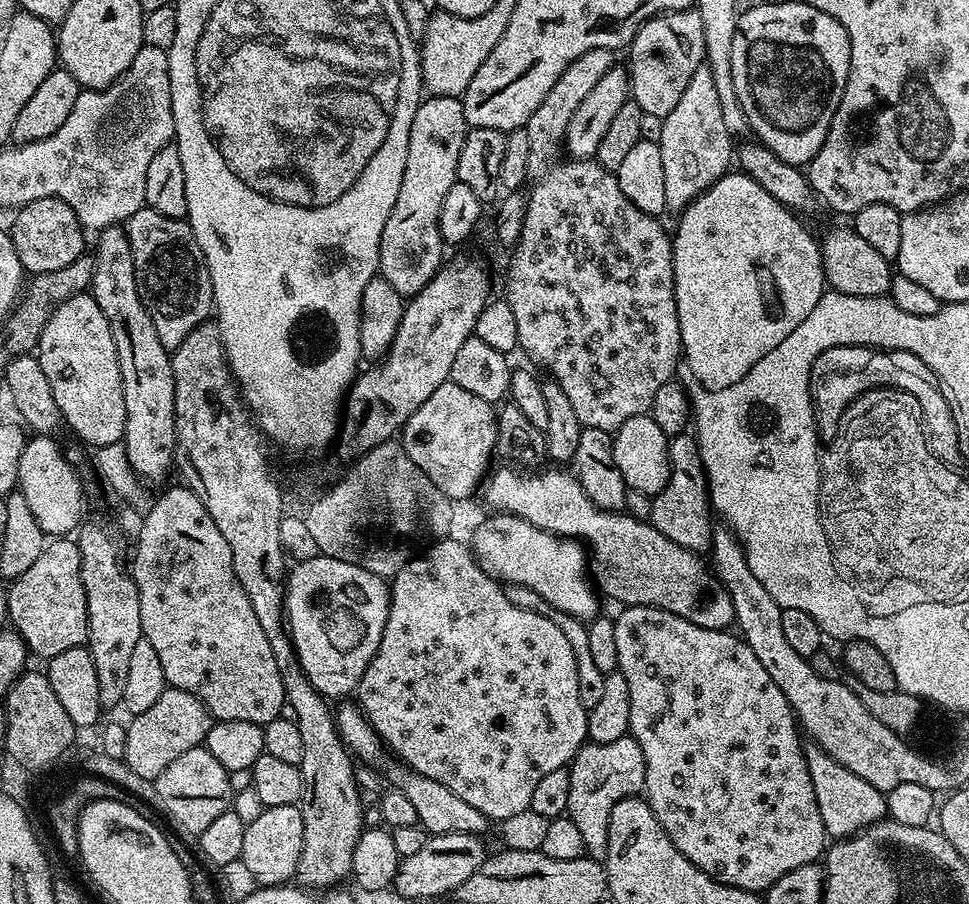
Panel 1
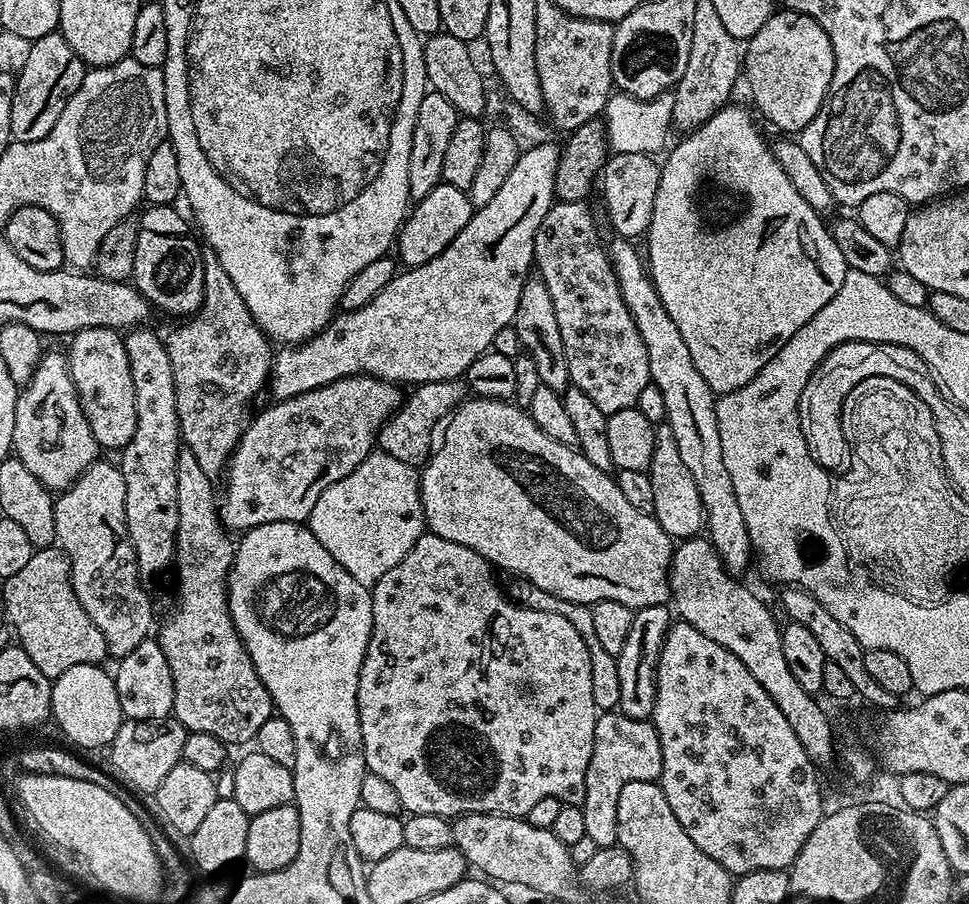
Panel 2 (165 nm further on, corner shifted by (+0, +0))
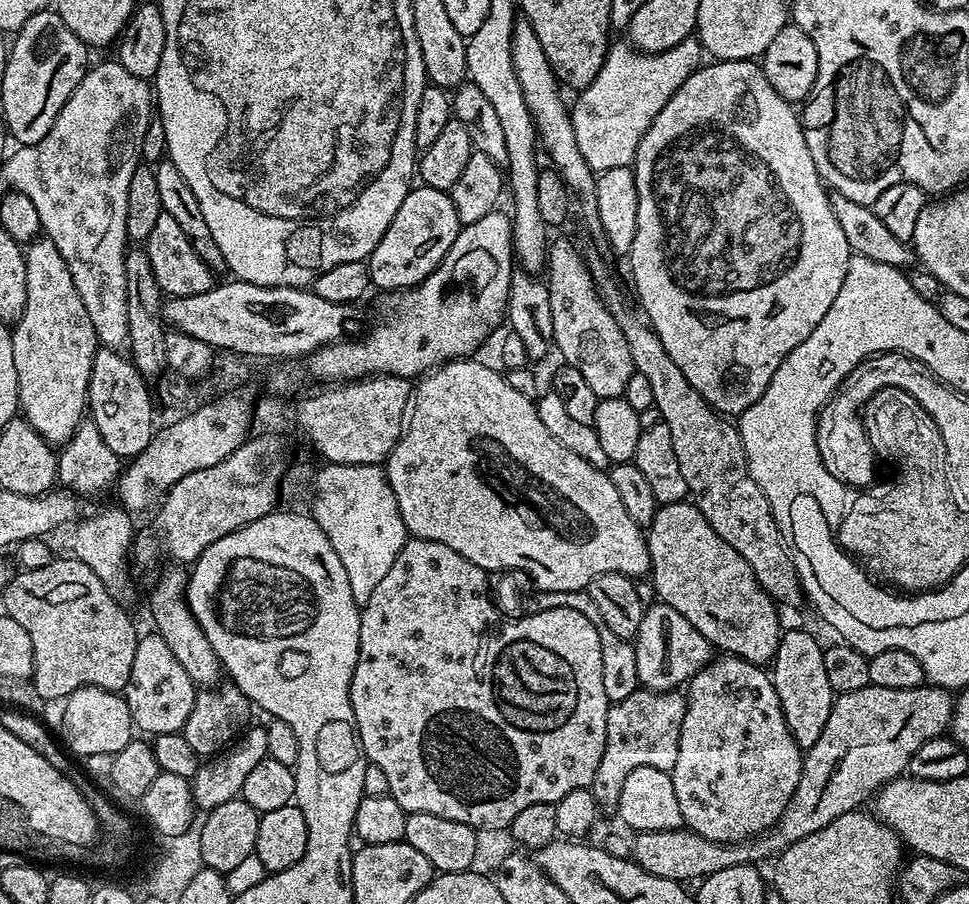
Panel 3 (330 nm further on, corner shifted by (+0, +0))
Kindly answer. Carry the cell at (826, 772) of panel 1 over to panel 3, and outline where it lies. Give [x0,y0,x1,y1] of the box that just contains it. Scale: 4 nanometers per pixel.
[646,502,782,665]

